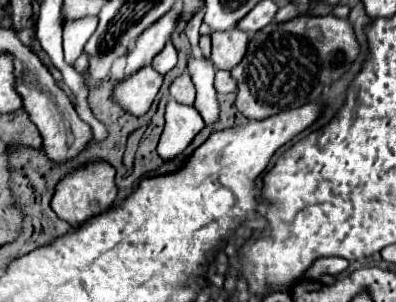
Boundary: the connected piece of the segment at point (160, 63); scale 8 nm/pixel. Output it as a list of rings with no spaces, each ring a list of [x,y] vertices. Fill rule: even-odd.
[[[168,41],[168,43],[164,45],[164,49],[154,57],[152,67],[158,69],[158,73],[166,75],[174,65],[176,65],[176,49],[174,49],[172,41]]]

